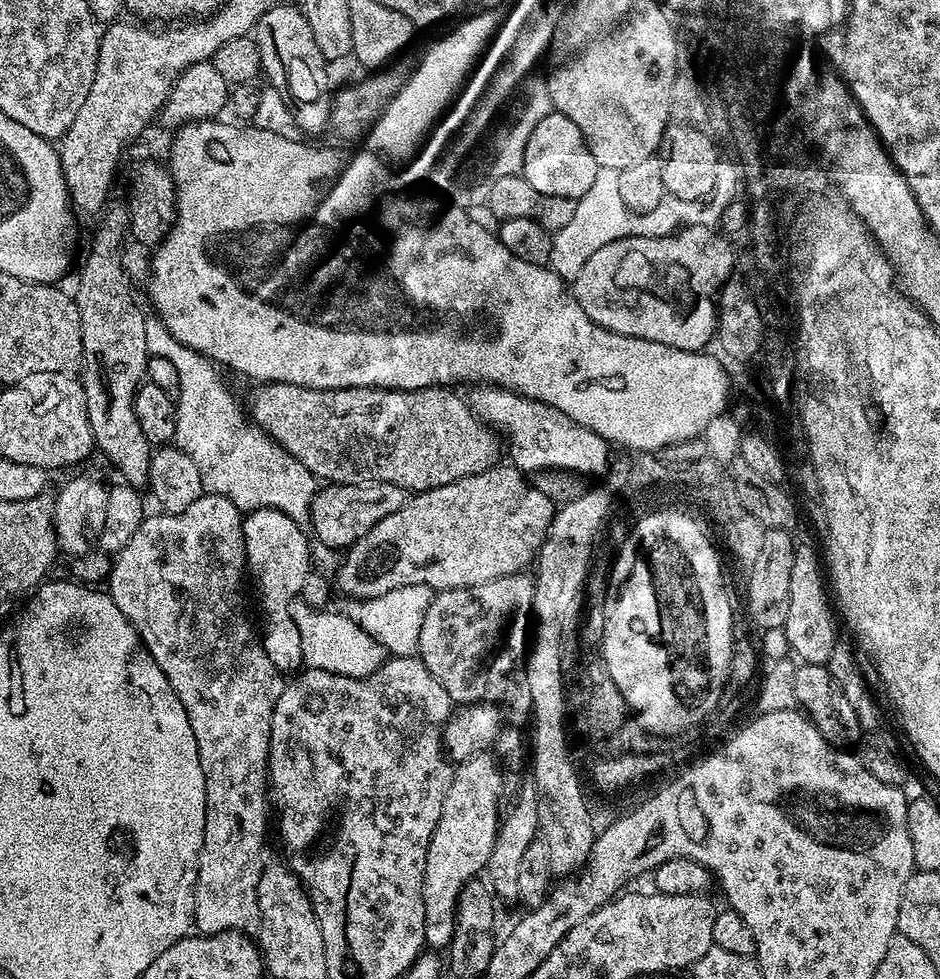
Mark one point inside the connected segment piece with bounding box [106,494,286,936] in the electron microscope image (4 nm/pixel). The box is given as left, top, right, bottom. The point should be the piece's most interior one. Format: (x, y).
(180, 581)

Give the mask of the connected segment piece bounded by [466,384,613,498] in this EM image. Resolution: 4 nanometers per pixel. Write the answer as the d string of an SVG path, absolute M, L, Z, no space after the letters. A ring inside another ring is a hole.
M482 384L469 392L472 393L467 393L466 399L473 414L503 437L507 455L508 452L512 455L511 463L535 488L548 496L555 497L556 492L565 492L568 498L578 496L592 482L587 480L607 474L608 459L613 451L609 441L594 434L594 430L566 418L562 410L494 384Z

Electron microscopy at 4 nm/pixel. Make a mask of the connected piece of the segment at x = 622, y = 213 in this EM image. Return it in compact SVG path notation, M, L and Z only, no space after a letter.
M720 160L718 182L714 190L704 200L687 200L674 198L667 194L649 212L632 212L622 202L622 194L618 190L618 175L604 174L594 182L590 193L592 200L592 216L578 214L566 222L566 226L558 233L558 246L553 247L550 267L560 275L560 279L571 282L586 266L586 258L594 254L594 250L602 250L610 242L618 242L627 236L668 236L672 232L679 232L681 228L693 228L699 224L710 228L721 223L727 208L740 196L742 188L741 165L739 163Z

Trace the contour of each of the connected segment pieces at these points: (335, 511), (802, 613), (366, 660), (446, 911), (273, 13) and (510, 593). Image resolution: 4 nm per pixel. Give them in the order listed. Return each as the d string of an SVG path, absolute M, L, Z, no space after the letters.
M374 482L373 484L328 484L317 491L312 500L312 523L310 532L321 544L337 550L347 550L358 543L364 535L382 518L394 514L404 505L405 489L394 486L390 482Z
M797 544L794 567L790 570L790 610L786 613L783 626L791 655L806 664L827 665L830 653L838 642L835 619L837 617L830 603L830 592L826 587L826 572L819 568L815 547L801 547Z
M295 599L290 606L290 618L294 618L294 626L302 634L302 658L305 669L326 670L330 674L342 674L346 678L366 678L374 674L390 658L387 650L378 642L378 638L370 638L358 622L344 615L343 611L321 610L312 608L302 599Z
M488 754L472 756L455 765L446 798L442 798L438 826L434 826L434 834L430 838L422 882L424 942L429 949L447 949L448 943L452 941L456 903L461 890L468 881L477 879L488 867L502 819L500 787L504 780L500 772L501 765Z
M282 2L262 18L258 18L254 29L256 48L260 51L260 67L263 75L268 75L267 83L282 94L294 114L297 129L316 132L319 128L327 129L332 119L333 93L328 93L328 72L322 50L314 42L314 30L306 22L303 12L295 3Z
M522 571L469 588L445 588L433 595L426 610L426 618L422 618L422 634L418 634L416 650L426 670L430 670L434 678L438 678L442 690L446 690L446 694L450 694L457 705L502 706L507 715L508 712L512 715L513 725L523 725L523 720L525 723L526 717L532 711L532 699L522 665L526 660L526 641L530 636L535 589L535 579L527 571Z

